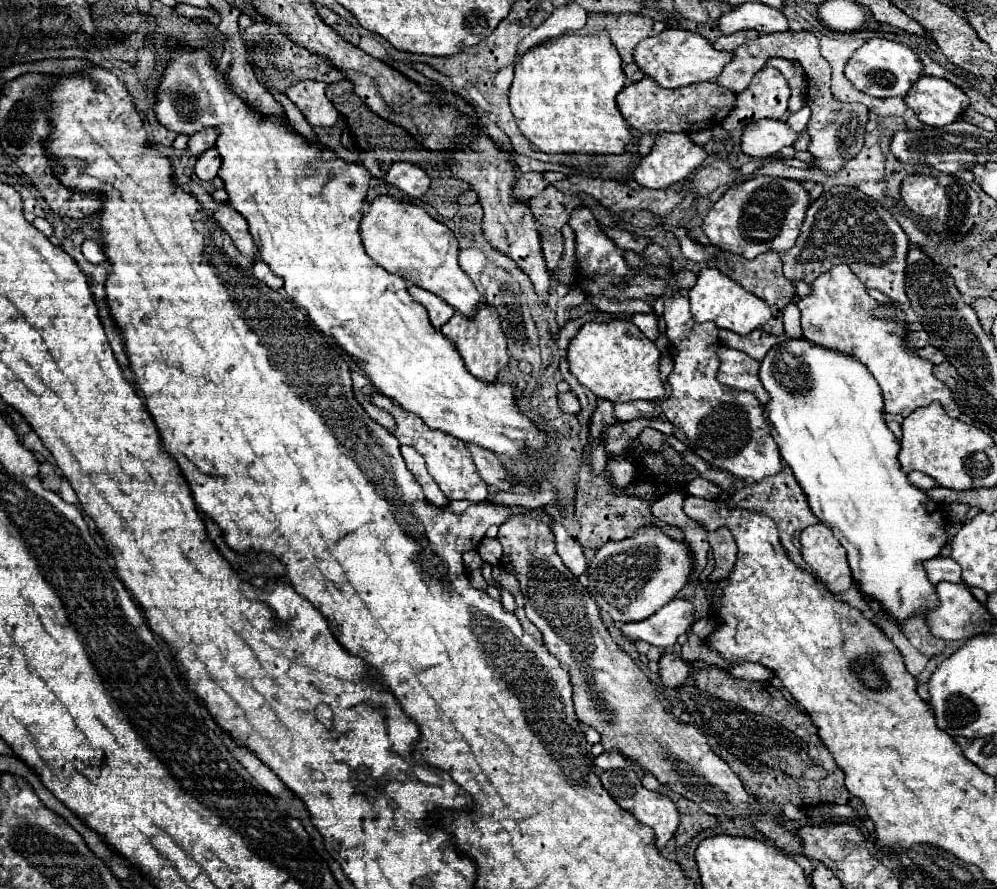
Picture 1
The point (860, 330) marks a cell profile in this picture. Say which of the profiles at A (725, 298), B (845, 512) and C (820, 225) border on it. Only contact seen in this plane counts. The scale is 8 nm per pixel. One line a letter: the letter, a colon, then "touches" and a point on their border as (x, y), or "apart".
A: apart
B: touches (856, 359)
C: touches (849, 268)

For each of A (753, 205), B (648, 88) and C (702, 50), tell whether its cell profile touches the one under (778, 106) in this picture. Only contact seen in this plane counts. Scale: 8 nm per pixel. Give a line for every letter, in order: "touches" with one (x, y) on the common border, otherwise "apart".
A: apart
B: touches (731, 109)
C: apart

